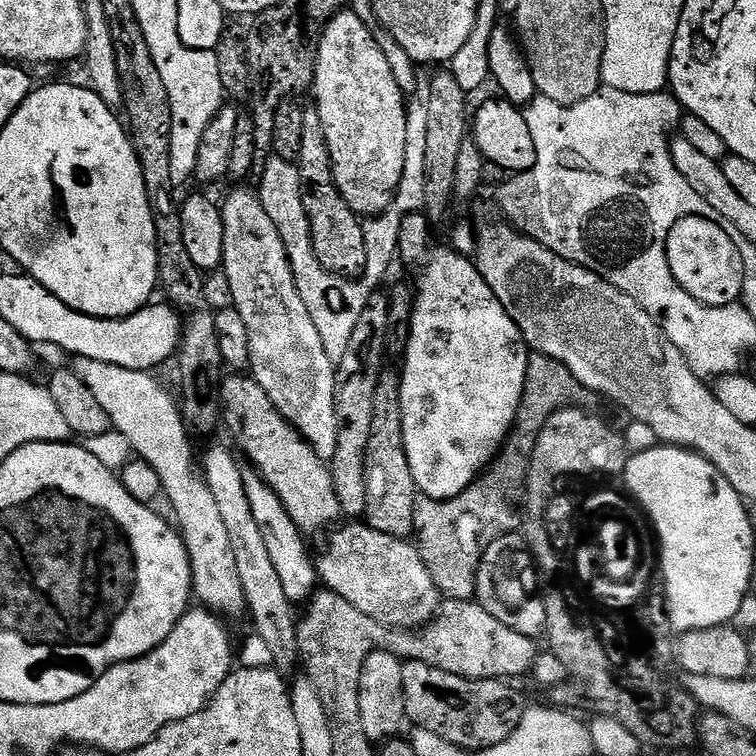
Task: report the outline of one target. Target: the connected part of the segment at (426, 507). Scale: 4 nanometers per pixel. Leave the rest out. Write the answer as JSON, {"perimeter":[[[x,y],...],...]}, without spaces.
{"perimeter":[[[529,355],[520,409],[512,424],[511,432],[504,439],[504,447],[500,449],[495,460],[480,473],[479,478],[469,488],[462,490],[462,494],[449,500],[417,499],[414,510],[414,543],[426,570],[430,570],[430,576],[434,578],[434,586],[444,600],[471,600],[475,597],[476,575],[480,569],[484,551],[521,527],[520,503],[526,500],[528,471],[532,468],[534,446],[538,442],[542,426],[546,426],[548,419],[559,408],[579,405],[583,396],[586,396],[586,389],[580,385],[578,378],[574,378],[574,374],[570,374],[565,364],[549,356]]]}

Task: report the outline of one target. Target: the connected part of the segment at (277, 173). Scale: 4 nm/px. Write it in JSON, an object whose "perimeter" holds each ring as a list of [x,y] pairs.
{"perimeter":[[[420,98],[413,104],[411,101],[407,105],[407,109],[406,166],[402,170],[402,182],[388,209],[367,221],[368,261],[359,278],[339,276],[326,270],[322,266],[322,262],[318,262],[312,245],[310,222],[306,210],[302,206],[300,175],[295,163],[273,155],[262,169],[264,209],[266,214],[270,214],[270,222],[274,222],[274,226],[278,226],[278,234],[282,234],[282,242],[286,246],[286,254],[294,274],[294,282],[298,286],[298,294],[302,294],[302,302],[306,302],[306,310],[310,310],[310,319],[314,321],[314,327],[318,329],[318,338],[322,338],[322,347],[326,349],[326,358],[330,358],[333,366],[339,366],[342,362],[346,349],[350,347],[354,326],[358,326],[358,318],[362,318],[362,310],[366,310],[366,302],[370,302],[372,293],[381,287],[380,279],[387,274],[392,259],[394,261],[397,259],[402,222],[410,213],[420,212],[424,207],[427,99]]]}

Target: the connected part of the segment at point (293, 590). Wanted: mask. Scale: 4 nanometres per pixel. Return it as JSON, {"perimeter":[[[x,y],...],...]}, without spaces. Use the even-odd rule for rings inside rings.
{"perimeter":[[[251,466],[244,468],[244,485],[246,496],[250,501],[250,510],[254,513],[258,530],[261,531],[270,558],[274,561],[274,571],[277,572],[282,586],[286,589],[286,598],[290,598],[294,606],[307,605],[318,591],[318,564],[314,556],[308,553],[308,544],[304,541],[307,540],[305,533],[300,531],[290,518],[290,514],[286,514],[286,506],[282,506],[282,498],[274,494],[274,490],[260,477],[260,473],[255,468]]]}

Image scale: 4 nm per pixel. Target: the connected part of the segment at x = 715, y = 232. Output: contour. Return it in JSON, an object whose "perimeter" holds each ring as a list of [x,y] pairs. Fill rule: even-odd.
{"perimeter":[[[707,215],[682,218],[668,235],[668,261],[674,278],[693,295],[698,302],[710,307],[735,304],[741,299],[744,290],[744,267],[738,254],[738,246],[730,242],[723,223]]]}

